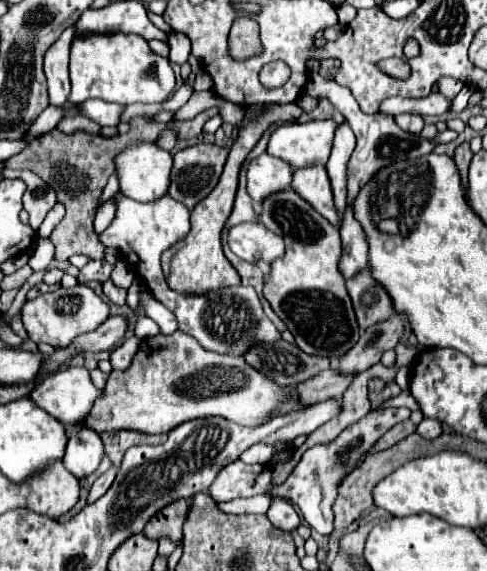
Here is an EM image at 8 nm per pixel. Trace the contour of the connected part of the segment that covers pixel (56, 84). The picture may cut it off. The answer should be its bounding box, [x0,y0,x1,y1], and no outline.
[44,30,74,112]

